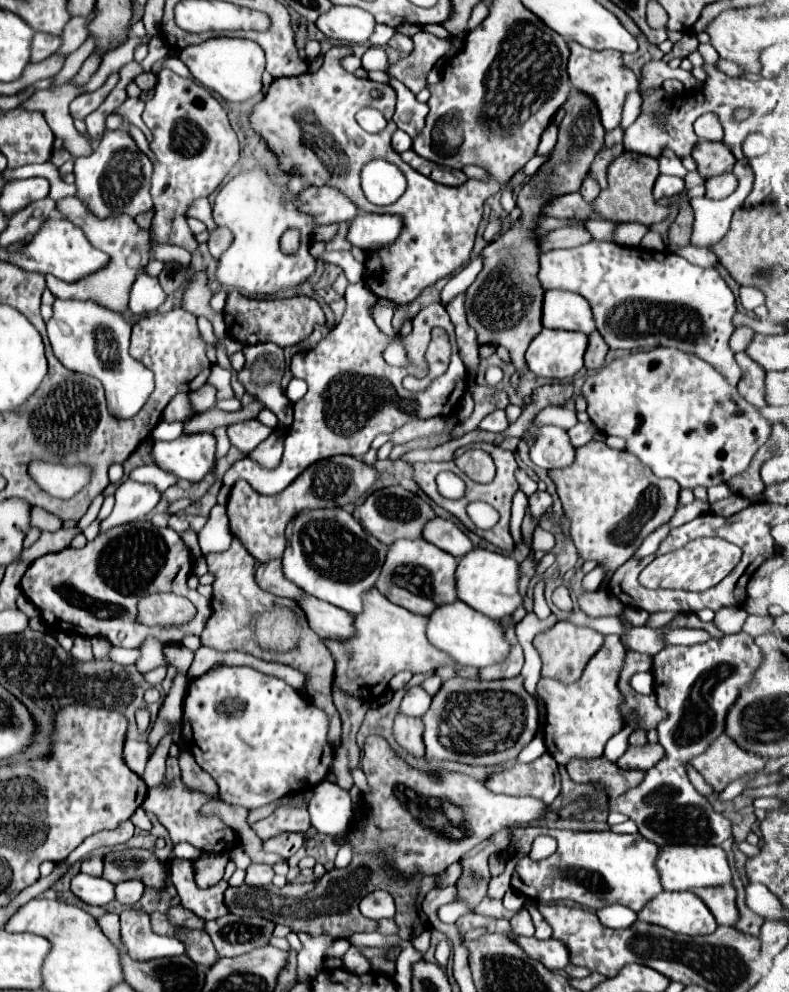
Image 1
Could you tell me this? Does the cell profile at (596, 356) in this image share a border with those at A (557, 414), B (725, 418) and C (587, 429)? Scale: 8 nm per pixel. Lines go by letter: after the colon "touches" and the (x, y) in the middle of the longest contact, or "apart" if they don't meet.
A: apart
B: touches (598, 368)
C: apart

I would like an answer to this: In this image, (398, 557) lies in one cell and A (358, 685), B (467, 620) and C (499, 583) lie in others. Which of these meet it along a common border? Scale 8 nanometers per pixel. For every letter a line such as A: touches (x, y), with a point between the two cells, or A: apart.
A: touches (398, 604)
B: touches (441, 605)
C: touches (455, 580)

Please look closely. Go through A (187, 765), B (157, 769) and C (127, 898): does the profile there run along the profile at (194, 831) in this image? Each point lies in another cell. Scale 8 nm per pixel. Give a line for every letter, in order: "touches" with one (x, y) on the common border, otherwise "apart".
A: touches (196, 788)
B: touches (157, 785)
C: apart

